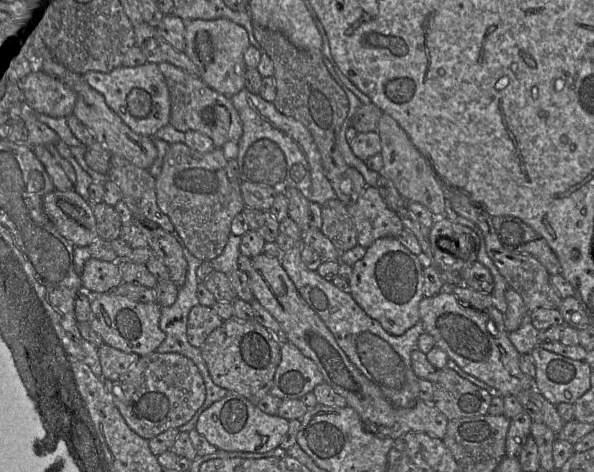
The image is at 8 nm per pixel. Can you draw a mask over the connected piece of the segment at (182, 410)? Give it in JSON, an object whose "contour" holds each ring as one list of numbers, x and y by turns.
{"contour":[[157,351,139,360,115,380,105,380,106,388,127,425,144,439,152,439,189,422,204,404,203,377,192,360,178,353]]}

